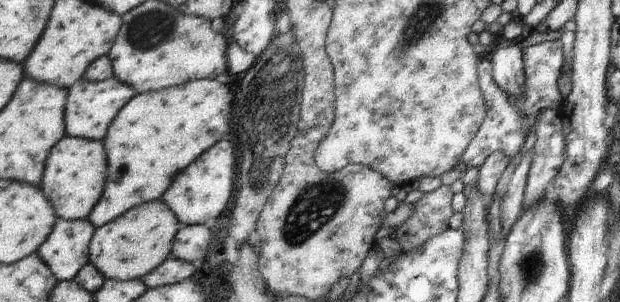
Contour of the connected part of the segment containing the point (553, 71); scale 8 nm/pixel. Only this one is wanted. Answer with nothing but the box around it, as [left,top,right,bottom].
[462,41,562,168]

